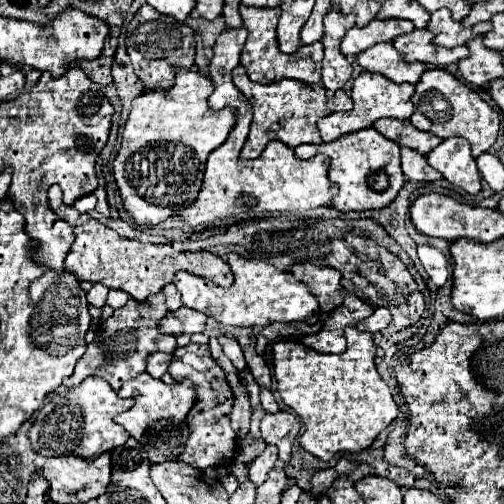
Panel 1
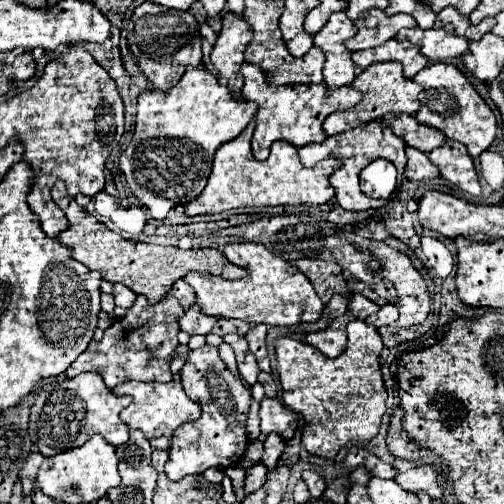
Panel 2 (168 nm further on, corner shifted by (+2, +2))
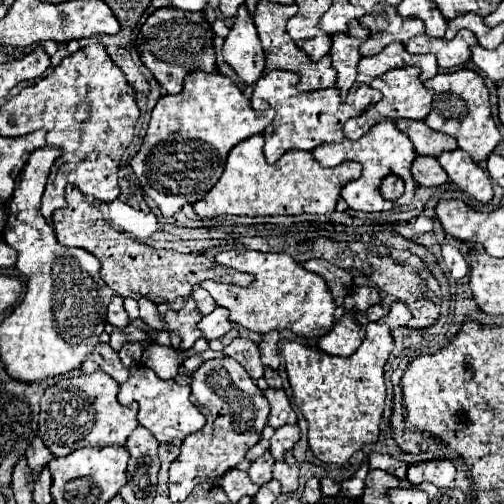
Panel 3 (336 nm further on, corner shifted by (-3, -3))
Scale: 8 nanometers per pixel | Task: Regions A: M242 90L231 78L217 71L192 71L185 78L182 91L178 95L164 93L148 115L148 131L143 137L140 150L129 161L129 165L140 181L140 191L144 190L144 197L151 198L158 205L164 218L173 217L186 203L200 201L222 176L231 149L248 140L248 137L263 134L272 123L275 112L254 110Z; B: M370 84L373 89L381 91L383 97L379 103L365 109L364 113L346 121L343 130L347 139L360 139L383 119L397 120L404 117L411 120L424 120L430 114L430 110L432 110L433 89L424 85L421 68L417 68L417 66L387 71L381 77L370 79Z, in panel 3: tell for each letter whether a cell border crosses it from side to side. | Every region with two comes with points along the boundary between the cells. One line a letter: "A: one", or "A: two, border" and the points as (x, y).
A: one
B: one

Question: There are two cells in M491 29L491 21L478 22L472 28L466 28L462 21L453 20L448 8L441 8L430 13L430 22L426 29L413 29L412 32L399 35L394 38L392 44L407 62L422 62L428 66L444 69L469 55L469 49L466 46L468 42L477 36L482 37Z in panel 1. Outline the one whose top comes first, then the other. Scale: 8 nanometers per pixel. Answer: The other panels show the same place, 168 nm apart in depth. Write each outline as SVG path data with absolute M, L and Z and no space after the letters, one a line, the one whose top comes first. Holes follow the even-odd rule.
M448 8L430 13L427 30L436 32L434 43L445 48L467 45L472 38L482 37L492 29L491 21L478 22L472 28L466 28L462 21L453 20Z
M413 29L412 32L399 35L392 41L395 49L401 52L407 62L422 62L422 64L442 68L458 63L469 55L466 45L455 48L445 48L434 43L436 32L427 29Z

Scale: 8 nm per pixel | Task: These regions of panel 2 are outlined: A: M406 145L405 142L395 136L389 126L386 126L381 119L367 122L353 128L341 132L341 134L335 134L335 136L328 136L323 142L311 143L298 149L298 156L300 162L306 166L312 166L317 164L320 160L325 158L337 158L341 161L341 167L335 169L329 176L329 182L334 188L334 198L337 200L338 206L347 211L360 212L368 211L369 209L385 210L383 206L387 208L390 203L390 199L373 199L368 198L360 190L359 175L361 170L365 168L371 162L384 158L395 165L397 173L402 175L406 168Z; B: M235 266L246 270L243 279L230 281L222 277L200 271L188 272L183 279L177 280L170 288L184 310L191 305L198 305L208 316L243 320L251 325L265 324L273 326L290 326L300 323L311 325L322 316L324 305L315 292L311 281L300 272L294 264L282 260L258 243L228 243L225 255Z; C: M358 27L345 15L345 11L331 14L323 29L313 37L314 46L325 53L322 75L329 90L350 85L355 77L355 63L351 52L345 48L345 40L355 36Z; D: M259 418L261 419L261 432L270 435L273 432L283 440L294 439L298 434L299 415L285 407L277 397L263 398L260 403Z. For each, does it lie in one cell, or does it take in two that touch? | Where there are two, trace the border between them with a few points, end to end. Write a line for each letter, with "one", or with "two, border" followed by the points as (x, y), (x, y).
A: one
B: two, border (182, 280), (193, 290), (195, 304)
C: one
D: one

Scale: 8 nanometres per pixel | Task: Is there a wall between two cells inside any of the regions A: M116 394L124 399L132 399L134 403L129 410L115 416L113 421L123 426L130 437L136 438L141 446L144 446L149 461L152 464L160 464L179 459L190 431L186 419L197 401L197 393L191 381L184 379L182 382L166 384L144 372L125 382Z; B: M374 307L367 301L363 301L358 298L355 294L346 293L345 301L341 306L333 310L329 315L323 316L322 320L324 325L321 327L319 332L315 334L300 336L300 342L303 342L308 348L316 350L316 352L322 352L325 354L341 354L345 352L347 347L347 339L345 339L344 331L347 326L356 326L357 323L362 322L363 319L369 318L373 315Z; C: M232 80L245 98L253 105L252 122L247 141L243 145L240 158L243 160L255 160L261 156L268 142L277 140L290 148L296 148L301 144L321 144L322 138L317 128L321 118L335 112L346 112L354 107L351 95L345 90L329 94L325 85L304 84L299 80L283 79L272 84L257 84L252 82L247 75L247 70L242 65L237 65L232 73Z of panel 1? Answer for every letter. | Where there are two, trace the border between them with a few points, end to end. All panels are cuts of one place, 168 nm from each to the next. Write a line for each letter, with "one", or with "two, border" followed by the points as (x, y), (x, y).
A: one
B: one
C: one

